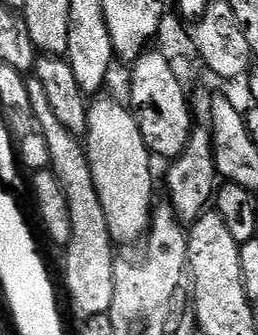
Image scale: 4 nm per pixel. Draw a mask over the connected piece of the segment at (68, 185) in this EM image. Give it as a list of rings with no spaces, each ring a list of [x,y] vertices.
[[[30,76],[26,78],[28,100],[32,100],[32,112],[40,124],[44,140],[48,140],[49,169],[54,171],[56,180],[60,180],[60,188],[64,188],[64,196],[68,200],[68,216],[72,220],[72,232],[66,250],[66,290],[70,296],[70,304],[78,313],[79,319],[109,314],[114,291],[114,259],[116,243],[108,232],[108,220],[104,217],[104,207],[100,204],[100,196],[96,192],[96,184],[92,180],[92,168],[86,155],[86,147],[79,135],[68,132],[59,118],[52,113],[52,108],[44,93],[44,84]]]

